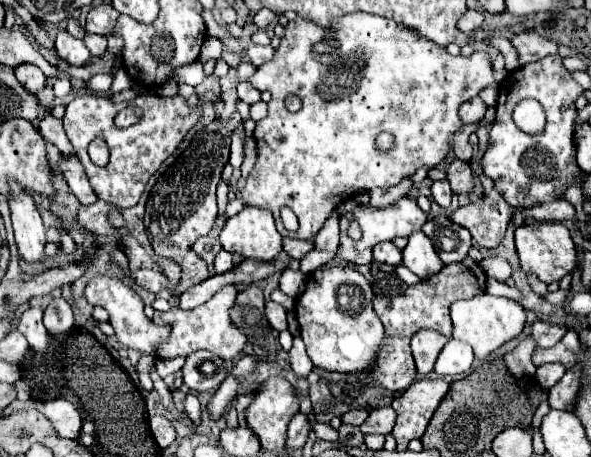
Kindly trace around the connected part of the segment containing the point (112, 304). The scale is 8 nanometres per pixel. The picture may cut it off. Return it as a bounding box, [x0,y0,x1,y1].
[83,274,169,354]

